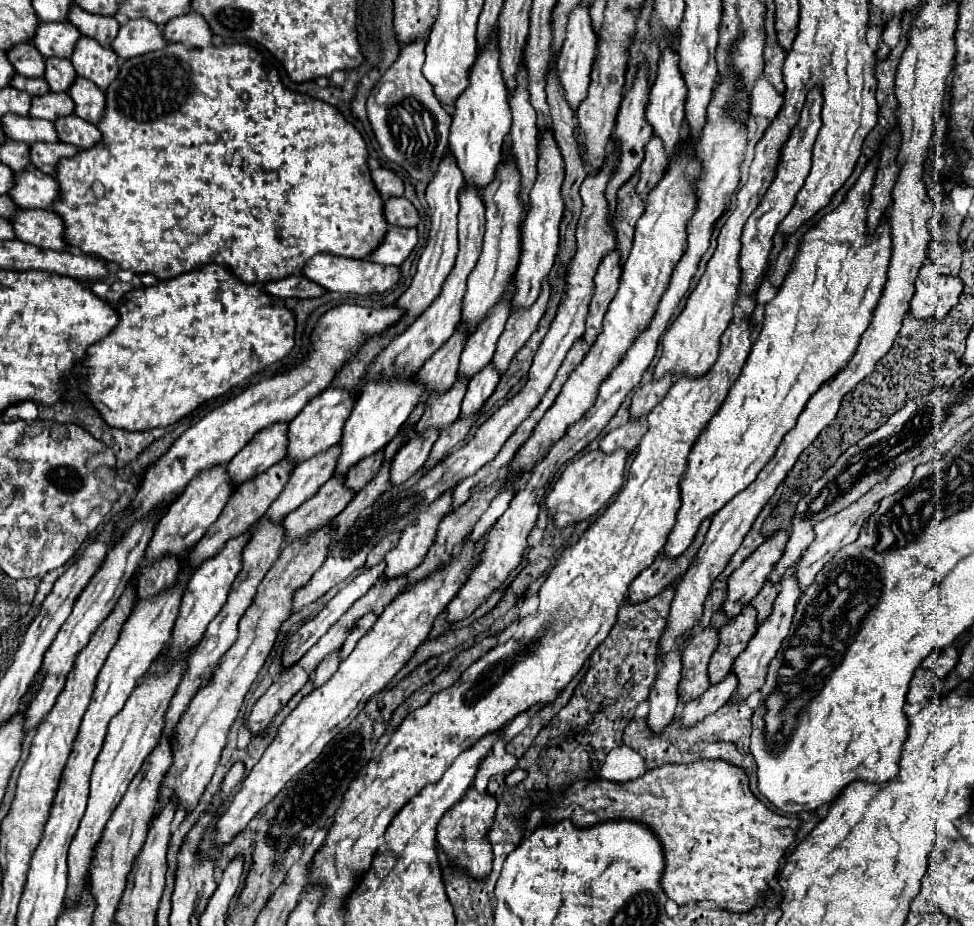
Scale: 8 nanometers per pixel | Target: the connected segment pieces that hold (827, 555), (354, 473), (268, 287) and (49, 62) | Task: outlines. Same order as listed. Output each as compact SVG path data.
M927 448L921 456L917 456L917 458L909 460L909 462L897 466L897 468L889 474L889 478L885 478L885 480L881 480L877 486L873 486L865 496L861 496L857 502L853 502L847 510L841 510L839 514L833 514L833 516L829 516L829 518L825 518L825 520L821 520L821 522L817 522L817 524L813 526L813 530L815 530L815 540L813 540L811 546L805 550L805 554L803 554L801 560L797 562L797 570L793 572L799 588L801 588L801 590L807 590L807 588L815 582L815 576L817 576L817 574L825 568L825 564L835 556L835 552L839 552L843 546L847 546L847 544L851 544L851 542L857 540L863 522L879 508L879 502L881 502L885 496L891 496L891 494L899 492L901 488L905 488L905 486L909 484L911 476L913 476L913 470L915 470L919 464L933 462L933 460L937 460L937 458L941 458L941 452L939 452L937 448Z
M383 448L377 450L377 454L371 454L363 460L359 460L355 466L349 468L349 474L347 474L347 486L353 490L353 492L359 492L379 470L383 462Z
M289 276L289 278L283 278L283 280L277 280L277 282L269 282L263 286L265 292L269 296L275 296L275 298L315 298L315 296L321 296L323 290L321 286L309 282L307 278L303 276Z
M45 58L45 80L53 92L67 92L75 76L69 58Z

